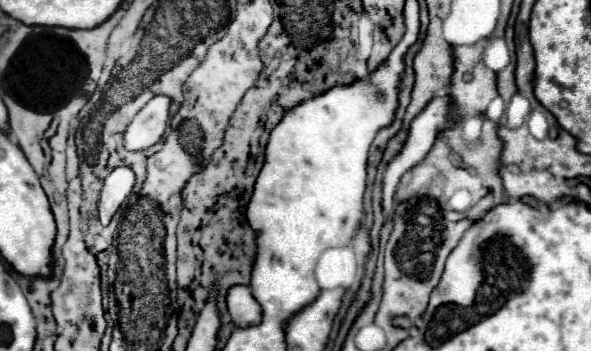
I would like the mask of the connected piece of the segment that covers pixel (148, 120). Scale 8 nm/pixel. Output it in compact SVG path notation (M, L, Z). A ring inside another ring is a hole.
M155 96L137 112L137 116L131 120L131 124L123 134L125 150L129 152L147 150L161 140L167 128L169 104L171 100L167 96Z

